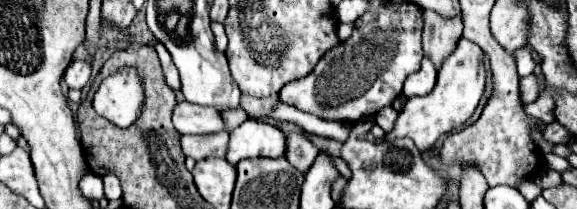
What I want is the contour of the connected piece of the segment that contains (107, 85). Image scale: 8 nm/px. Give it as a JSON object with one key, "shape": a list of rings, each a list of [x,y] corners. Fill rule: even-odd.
{"shape":[[[122,67],[100,83],[94,95],[94,109],[118,127],[130,127],[140,117],[144,89],[134,67]]]}

